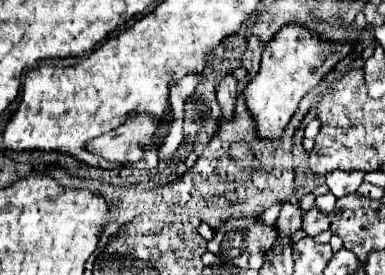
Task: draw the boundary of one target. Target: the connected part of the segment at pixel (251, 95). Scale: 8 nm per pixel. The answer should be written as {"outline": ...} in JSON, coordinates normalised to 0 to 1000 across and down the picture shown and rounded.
{"outline":[[[751,84],[730,98],[725,120],[683,178],[678,251],[668,280],[631,331],[642,396],[662,433],[662,498],[725,505],[740,484],[761,411],[771,404],[777,367],[808,324],[818,324],[886,215],[896,215],[917,185],[922,156],[839,149],[787,91]]]}

